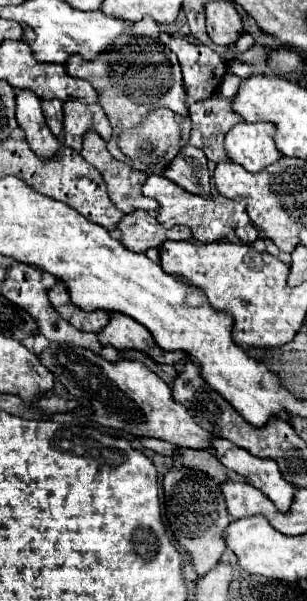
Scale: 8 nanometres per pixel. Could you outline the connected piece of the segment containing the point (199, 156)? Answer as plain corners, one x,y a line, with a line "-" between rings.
185,145
179,155
163,169
167,179
173,179
177,185
187,189
189,193
197,195
211,195
209,187
209,171
207,171
207,157
201,149

